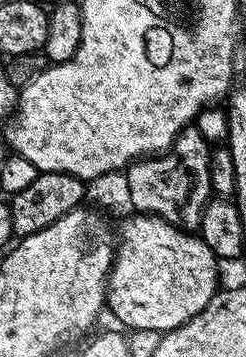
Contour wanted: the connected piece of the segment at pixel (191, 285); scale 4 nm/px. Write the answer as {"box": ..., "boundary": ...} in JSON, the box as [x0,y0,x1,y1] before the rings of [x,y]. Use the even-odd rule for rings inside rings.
{"box":[107,213,219,332],"boundary":[[[144,213],[130,214],[130,219],[125,219],[121,223],[121,235],[119,231],[119,238],[115,243],[115,254],[113,256],[113,267],[109,271],[109,282],[107,284],[107,307],[113,315],[122,323],[122,328],[129,331],[138,331],[139,329],[155,329],[159,332],[170,331],[175,329],[179,325],[183,325],[187,321],[191,321],[191,317],[195,317],[200,311],[202,311],[206,305],[211,301],[211,297],[216,295],[219,290],[219,284],[217,284],[217,266],[219,266],[219,260],[214,255],[212,249],[201,240],[196,234],[188,231],[180,231],[177,227],[172,227],[167,221],[163,221],[157,215],[146,215]]]}

